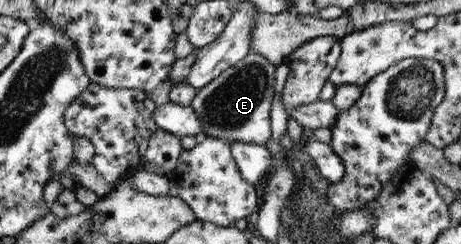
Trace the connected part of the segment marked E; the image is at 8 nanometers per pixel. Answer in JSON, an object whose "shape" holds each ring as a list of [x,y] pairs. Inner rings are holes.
{"shape":[[[249,53],[244,59],[220,72],[208,85],[200,88],[192,101],[191,107],[200,123],[204,137],[222,140],[232,144],[252,143],[266,146],[271,139],[271,112],[275,99],[275,64],[261,55]]]}

